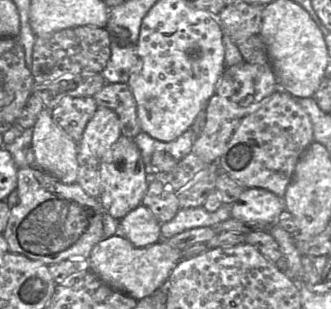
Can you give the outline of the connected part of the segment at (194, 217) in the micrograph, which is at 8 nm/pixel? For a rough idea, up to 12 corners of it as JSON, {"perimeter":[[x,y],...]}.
{"perimeter":[[231,204],[214,212],[180,208],[161,224],[161,240],[186,230],[212,227],[231,218]]}

